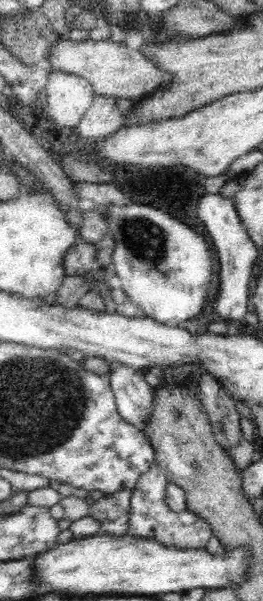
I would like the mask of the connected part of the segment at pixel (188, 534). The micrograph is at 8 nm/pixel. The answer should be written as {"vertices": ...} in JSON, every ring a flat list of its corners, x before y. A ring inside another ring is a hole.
{"vertices":[[157,462,149,467,138,478,131,492,129,534,135,537,153,537,163,545,175,545,179,549,196,549,207,546,212,536,209,523,197,517,193,512,174,512,164,503,164,494,168,478,168,470]]}

